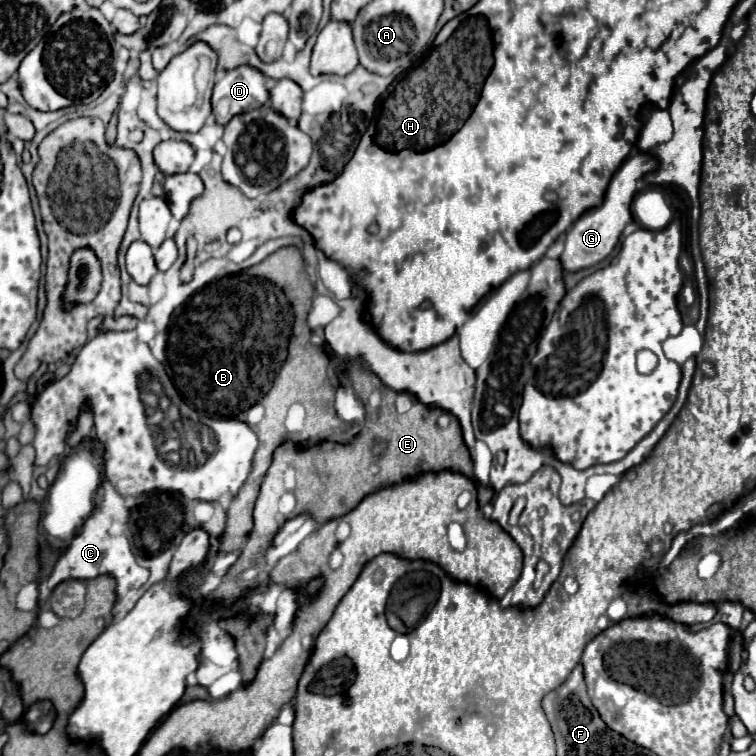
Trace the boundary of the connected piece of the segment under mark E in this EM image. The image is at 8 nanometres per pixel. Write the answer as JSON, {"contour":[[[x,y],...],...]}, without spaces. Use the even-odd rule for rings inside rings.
{"contour":[[[362,357],[352,359],[350,367],[350,381],[354,383],[356,395],[366,405],[366,425],[362,431],[350,441],[350,443],[320,443],[314,449],[306,449],[296,441],[284,441],[274,451],[274,461],[266,473],[266,479],[262,483],[256,509],[254,509],[254,531],[252,539],[242,549],[240,559],[230,569],[226,581],[206,597],[208,603],[222,601],[232,603],[236,597],[248,587],[248,583],[242,583],[238,579],[238,573],[246,567],[250,567],[270,545],[272,535],[276,529],[290,517],[298,515],[300,511],[312,511],[318,517],[318,523],[324,523],[328,519],[340,517],[348,511],[352,511],[362,497],[368,493],[378,491],[384,485],[392,485],[402,481],[404,477],[414,477],[418,473],[426,471],[458,471],[466,477],[474,477],[474,463],[470,457],[470,451],[464,443],[462,429],[458,419],[452,415],[450,423],[446,427],[438,425],[438,415],[442,409],[430,407],[414,399],[414,405],[408,413],[398,415],[394,409],[396,391],[386,387],[370,369],[364,367]],[[374,393],[380,393],[380,405],[376,407]],[[284,495],[292,495],[294,499],[286,501]]]}

